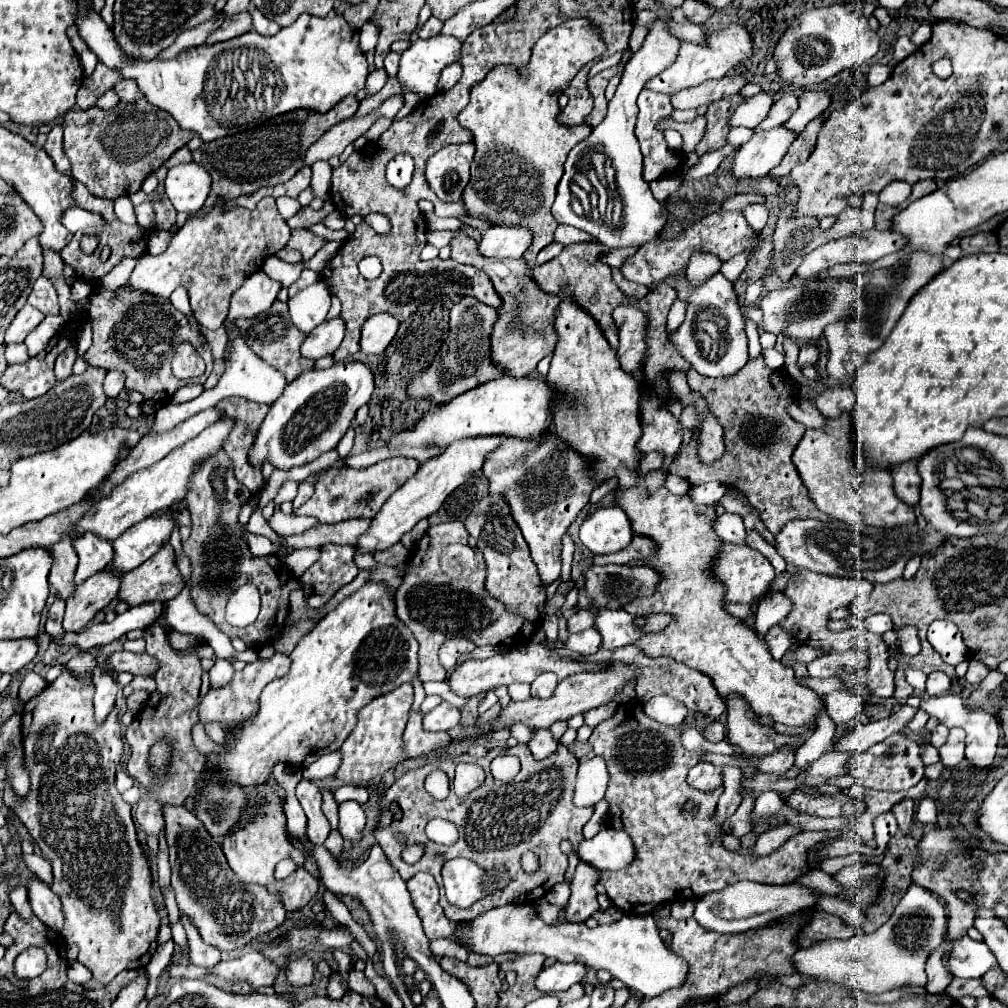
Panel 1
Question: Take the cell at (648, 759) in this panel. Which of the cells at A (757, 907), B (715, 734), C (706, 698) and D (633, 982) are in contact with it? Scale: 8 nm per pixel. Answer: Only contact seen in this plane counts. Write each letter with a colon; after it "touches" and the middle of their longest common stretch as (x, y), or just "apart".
A: touches (749, 880)
B: touches (708, 726)
C: touches (702, 715)
D: touches (637, 915)

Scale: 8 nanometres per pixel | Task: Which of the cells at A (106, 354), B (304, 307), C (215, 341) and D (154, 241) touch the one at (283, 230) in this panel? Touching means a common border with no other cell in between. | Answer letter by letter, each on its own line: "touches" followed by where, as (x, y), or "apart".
A: touches (146, 293)
B: apart
C: touches (212, 329)
D: touches (163, 251)

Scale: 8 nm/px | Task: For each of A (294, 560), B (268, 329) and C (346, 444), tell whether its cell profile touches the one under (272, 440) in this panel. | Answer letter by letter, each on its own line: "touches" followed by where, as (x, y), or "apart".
A: apart
B: touches (301, 373)
C: touches (344, 436)

